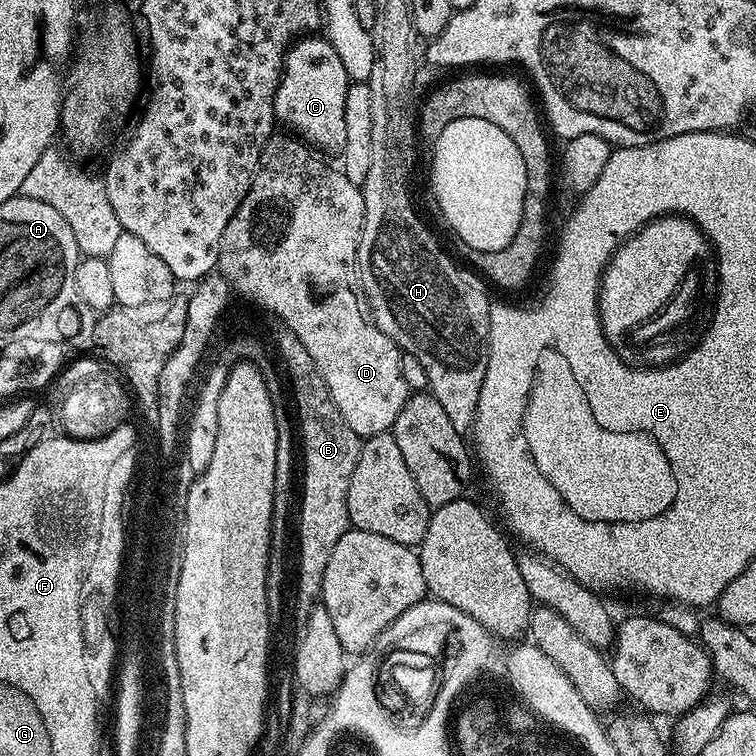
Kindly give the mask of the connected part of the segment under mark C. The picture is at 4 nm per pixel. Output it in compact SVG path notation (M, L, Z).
M309 34L288 49L288 55L284 57L284 70L280 73L280 85L276 91L276 119L289 128L285 128L289 133L295 134L313 149L321 153L340 154L346 146L346 90L350 81L338 54L334 54L334 46L330 46L327 38L320 37L319 40L318 37L319 35Z

